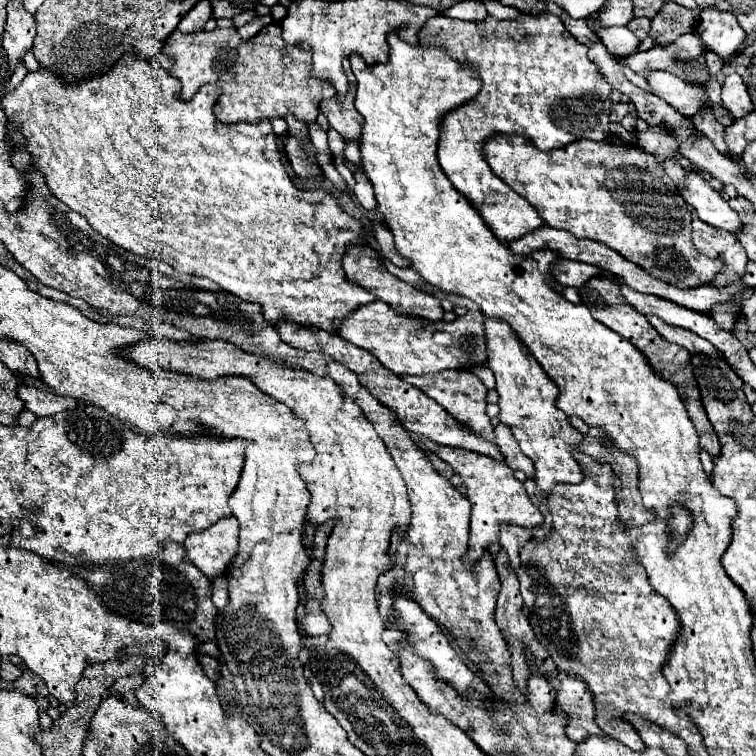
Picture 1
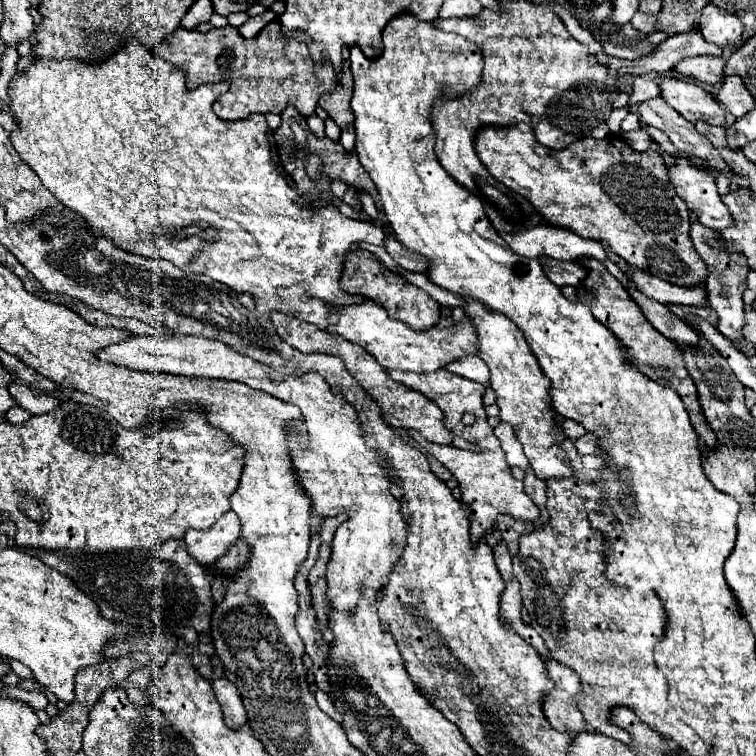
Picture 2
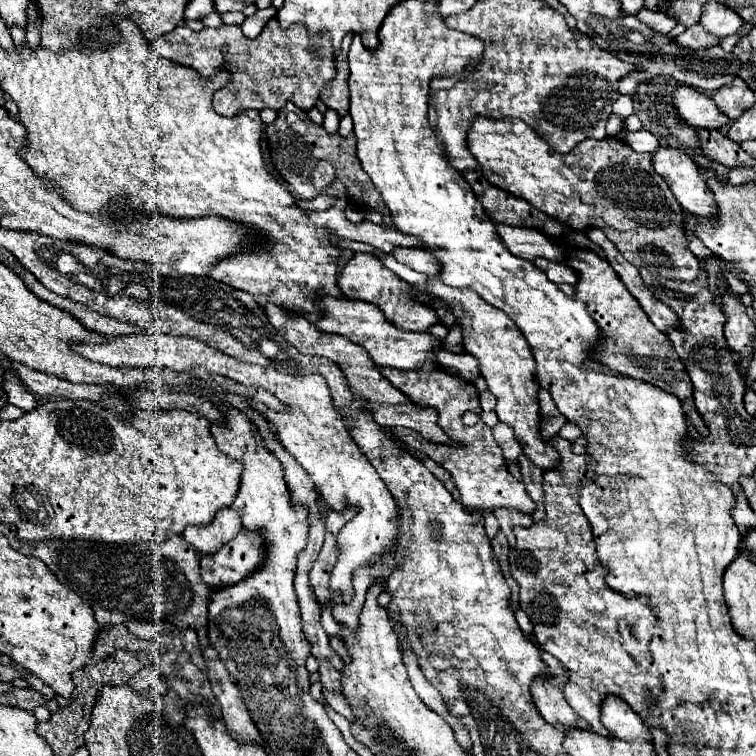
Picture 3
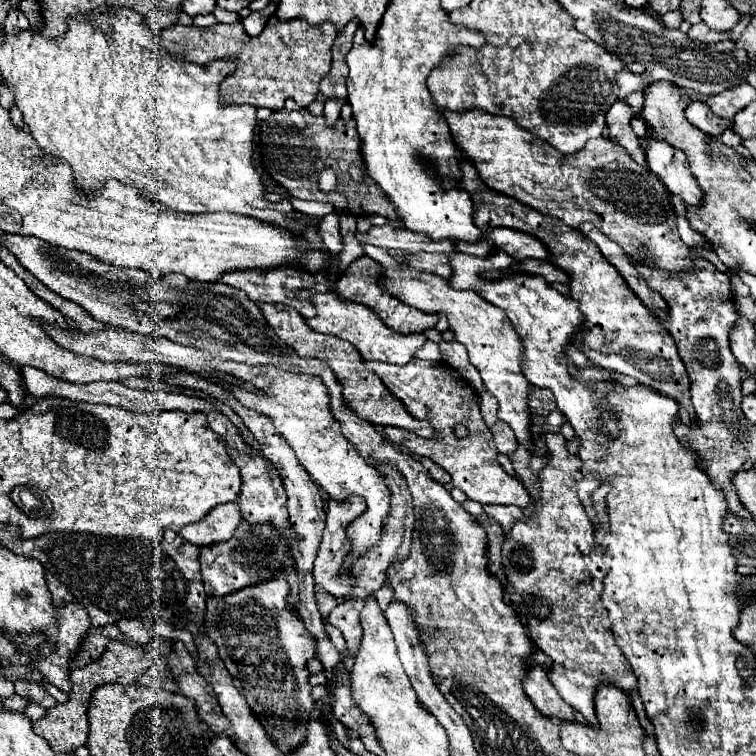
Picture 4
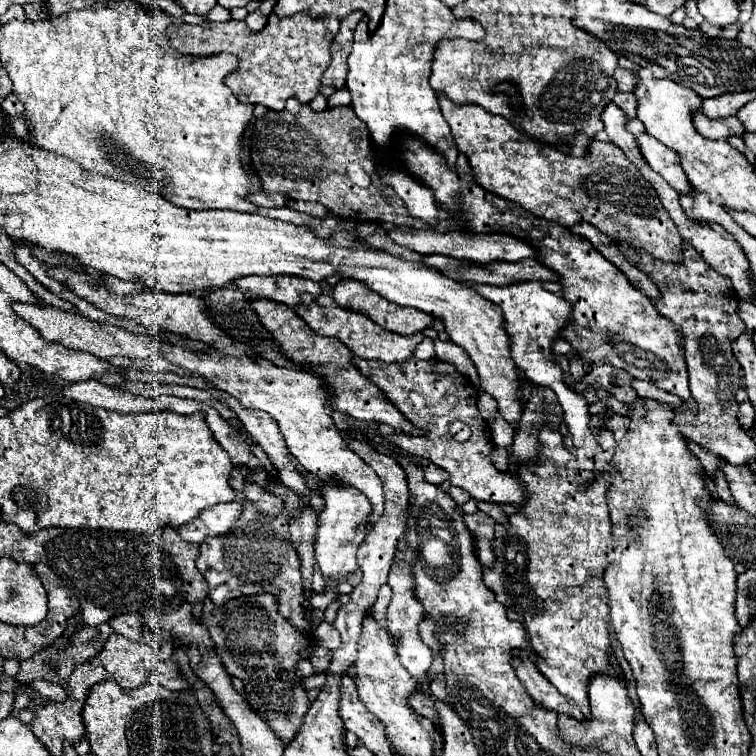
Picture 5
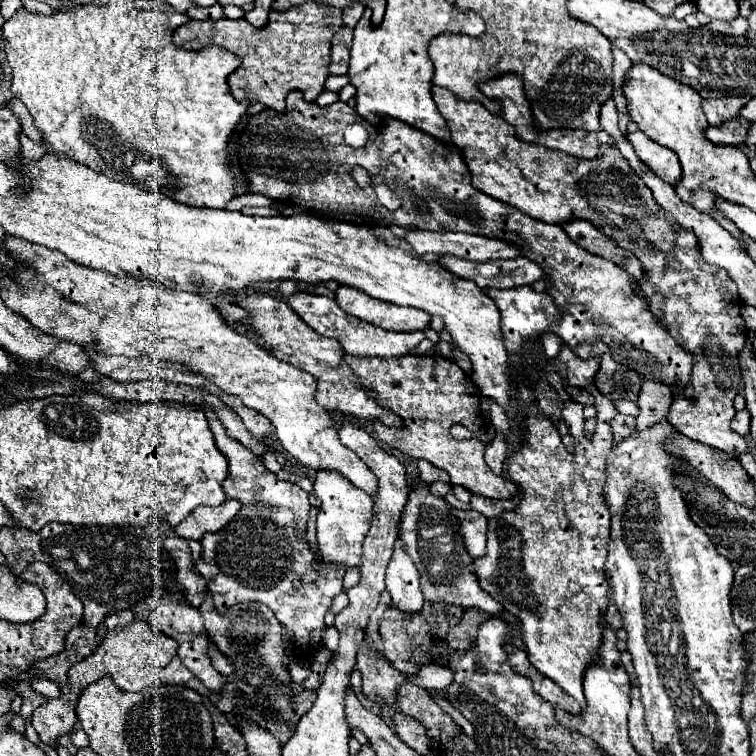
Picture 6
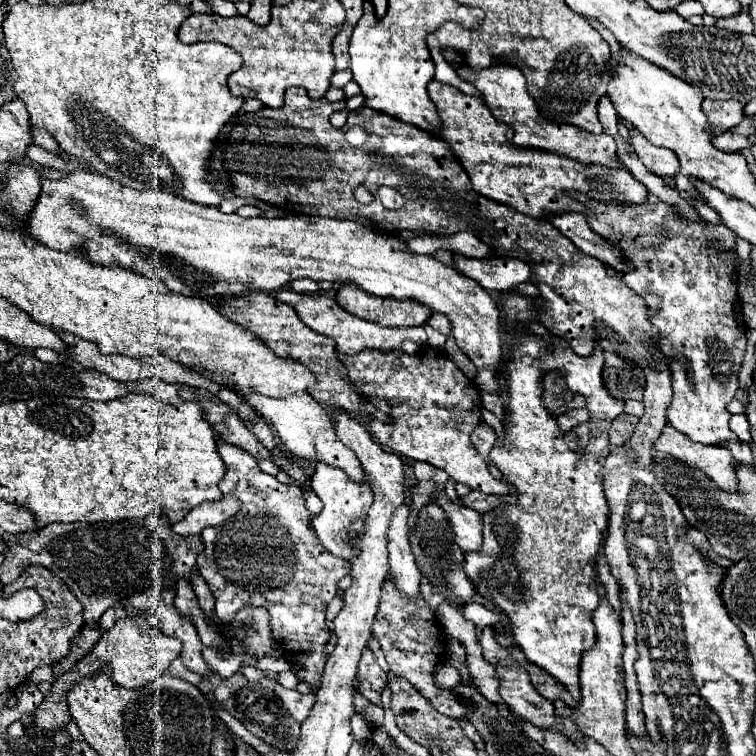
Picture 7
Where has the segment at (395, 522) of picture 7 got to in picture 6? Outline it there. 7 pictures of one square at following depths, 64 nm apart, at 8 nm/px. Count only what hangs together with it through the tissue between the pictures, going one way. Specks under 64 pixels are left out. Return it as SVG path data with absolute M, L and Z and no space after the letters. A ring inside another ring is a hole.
M400 536L396 538L392 548L392 560L386 572L386 590L390 592L392 602L398 610L406 614L414 614L422 610L424 596L420 588L420 574L416 570L416 564L408 556Z

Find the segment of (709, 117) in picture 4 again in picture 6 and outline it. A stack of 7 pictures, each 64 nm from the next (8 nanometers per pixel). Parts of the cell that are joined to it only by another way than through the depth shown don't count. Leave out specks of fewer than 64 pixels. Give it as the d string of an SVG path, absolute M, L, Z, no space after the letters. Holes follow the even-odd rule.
M742 118L742 124L736 120L736 122L726 122L720 128L712 128L710 126L706 130L706 134L708 134L710 142L716 142L720 146L736 146L736 144L744 144L746 142L748 128L750 128L750 122L746 118Z

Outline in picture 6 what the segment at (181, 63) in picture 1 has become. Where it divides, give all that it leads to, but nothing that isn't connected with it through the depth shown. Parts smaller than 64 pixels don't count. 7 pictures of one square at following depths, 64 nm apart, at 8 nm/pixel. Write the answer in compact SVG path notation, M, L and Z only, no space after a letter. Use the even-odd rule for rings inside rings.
M306 2L286 12L272 10L270 22L264 28L254 28L244 18L238 20L190 20L174 32L174 42L182 48L200 48L218 44L242 58L242 66L228 77L230 92L238 100L262 102L268 108L282 112L284 98L290 90L300 90L304 100L314 102L324 92L324 82L330 76L330 40L342 26L342 10L328 4Z

